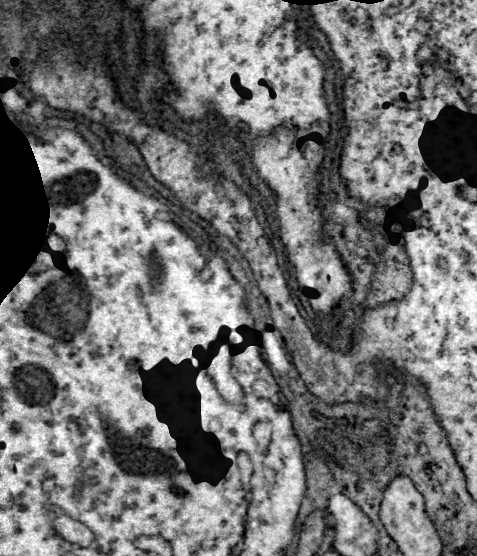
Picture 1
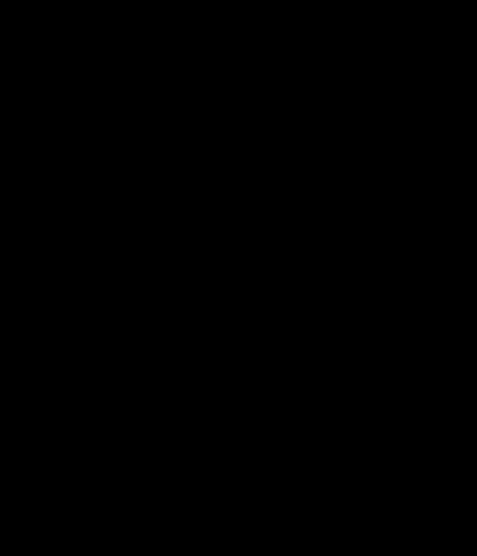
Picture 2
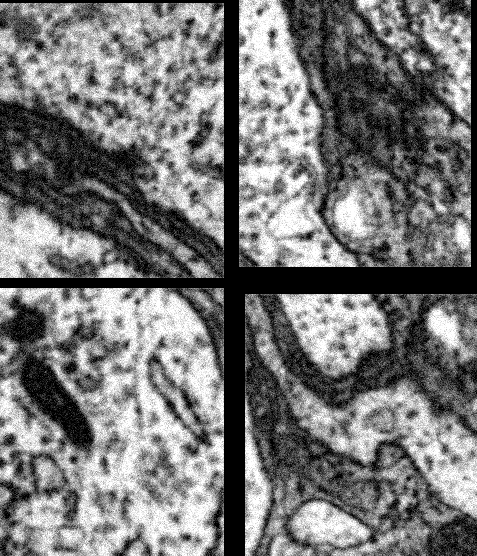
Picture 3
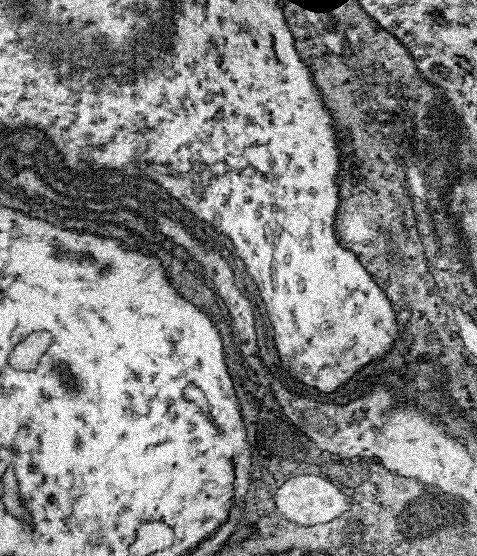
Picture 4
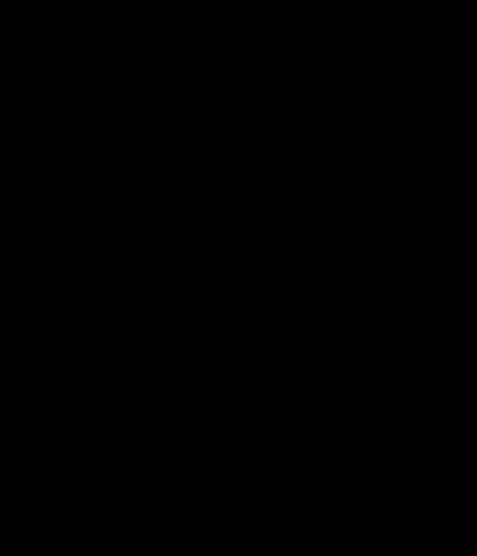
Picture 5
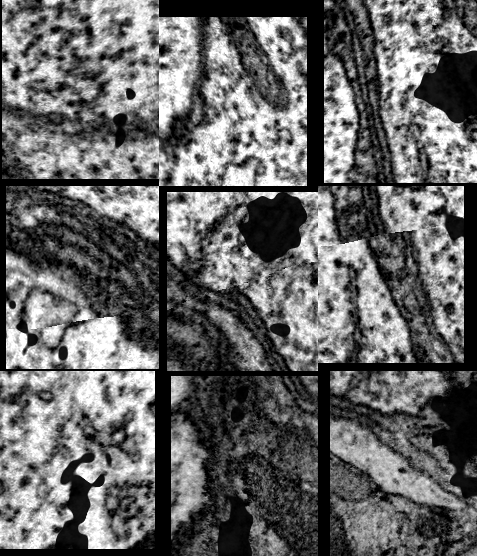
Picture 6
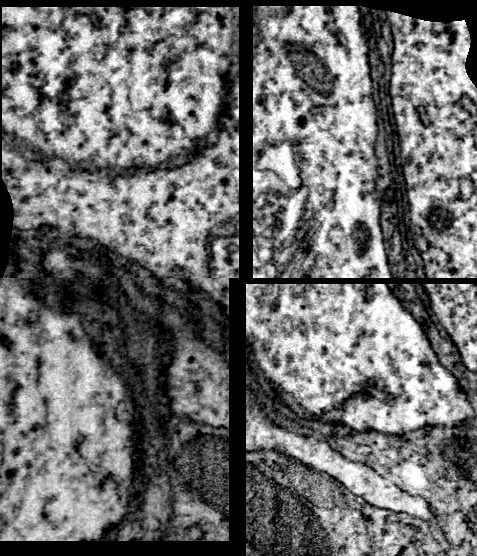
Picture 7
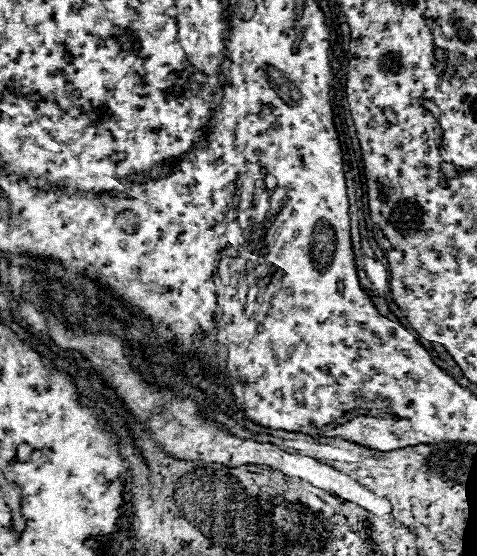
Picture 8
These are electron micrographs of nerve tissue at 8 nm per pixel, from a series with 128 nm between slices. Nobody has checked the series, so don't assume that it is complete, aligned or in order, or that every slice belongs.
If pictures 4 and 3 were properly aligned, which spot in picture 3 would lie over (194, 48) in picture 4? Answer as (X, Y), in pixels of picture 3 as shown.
(184, 57)

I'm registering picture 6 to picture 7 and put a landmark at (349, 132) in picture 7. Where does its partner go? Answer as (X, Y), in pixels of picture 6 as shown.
(328, 138)

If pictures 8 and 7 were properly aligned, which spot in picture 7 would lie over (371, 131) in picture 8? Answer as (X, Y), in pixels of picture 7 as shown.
(409, 135)

